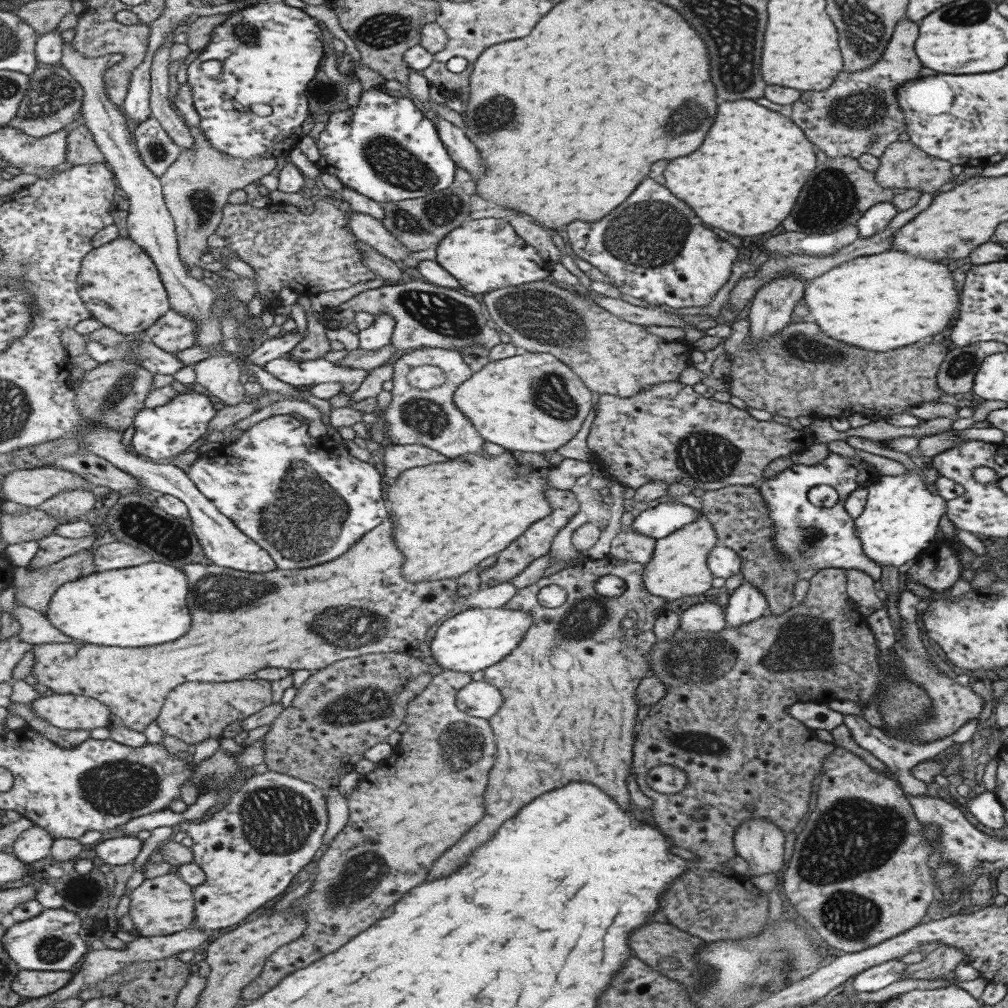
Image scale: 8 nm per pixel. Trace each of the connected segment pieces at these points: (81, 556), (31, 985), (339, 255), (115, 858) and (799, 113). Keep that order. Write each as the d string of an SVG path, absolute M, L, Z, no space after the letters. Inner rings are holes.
M92 548L33 572L25 567L15 568L13 586L17 587L17 604L46 614L61 585L95 573L93 557L95 554Z
M21 970L12 987L22 997L38 999L52 995L66 987L74 978L72 971L28 971Z
M322 199L313 202L314 211L310 215L293 204L271 204L265 208L253 208L247 203L225 206L216 234L228 241L225 252L246 262L256 272L253 280L240 277L233 281L237 290L234 296L242 307L259 296L265 310L276 308L281 305L279 294L283 288L312 297L375 278L358 252L357 236L351 231L346 212Z
M125 836L105 839L102 843L94 845L96 856L107 865L121 866L135 860L141 852L143 840L137 837Z
M905 18L899 20L875 64L851 74L839 72L827 90L800 92L800 98L791 106L789 120L803 128L807 140L815 149L823 151L827 159L847 157L856 160L863 153L879 158L885 147L905 132L895 90L920 77L921 62L914 53L917 35L918 23Z

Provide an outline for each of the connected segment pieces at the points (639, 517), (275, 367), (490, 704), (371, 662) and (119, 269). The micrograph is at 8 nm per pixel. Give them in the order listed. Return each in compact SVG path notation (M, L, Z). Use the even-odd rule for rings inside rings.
M663 502L635 515L635 519L627 529L635 529L641 536L647 536L654 541L671 535L685 524L691 524L700 516L700 511L682 503Z
M288 356L268 362L265 369L279 380L297 386L315 386L325 382L340 382L343 394L352 394L367 376L365 369L338 365L328 358L297 362Z
M484 680L469 681L454 696L455 706L465 714L489 719L502 706L502 694Z
M377 653L374 655L361 655L355 658L347 658L333 663L331 667L322 669L321 671L312 672L312 675L302 684L302 687L298 689L297 696L293 700L293 704L289 708L285 708L282 713L274 720L268 732L263 736L265 744L264 747L264 763L266 766L275 772L283 773L284 775L299 777L301 780L310 782L307 780L307 772L313 772L317 776L321 776L321 782L310 782L319 788L324 790L336 787L339 784L339 780L347 774L347 766L351 768L355 762L361 760L363 754L367 752L374 744L383 743L386 736L389 736L391 732L403 723L403 717L406 716L409 702L414 696L417 696L429 682L430 668L427 665L423 665L421 659L414 660L411 655L402 653Z
M119 236L94 248L83 261L78 287L93 317L125 337L153 327L172 308L158 265L131 237Z

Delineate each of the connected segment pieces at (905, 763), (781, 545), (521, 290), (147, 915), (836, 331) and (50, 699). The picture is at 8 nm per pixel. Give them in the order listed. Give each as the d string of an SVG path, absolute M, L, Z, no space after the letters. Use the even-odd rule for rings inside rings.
M842 715L842 723L847 727L847 730L849 730L853 742L855 742L859 748L864 748L867 752L869 752L869 754L872 754L875 758L877 758L877 760L880 760L886 768L891 770L893 775L897 777L897 783L901 787L902 792L913 796L925 795L926 797L929 797L925 794L924 782L913 777L911 773L913 766L927 759L935 759L936 756L939 756L943 752L947 751L951 744L961 743L964 745L966 741L971 740L972 734L976 731L977 726L977 720L972 718L966 720L963 725L957 728L957 730L949 736L945 736L930 743L919 744L889 736L889 734L885 734L883 730L869 725L869 723L867 723L865 719L859 715Z
M829 451L817 464L806 466L792 463L773 478L761 478L753 484L772 520L775 549L783 557L782 560L785 560L783 569L795 572L806 569L856 569L865 572L873 580L877 579L880 568L863 555L861 542L857 539L853 526L854 519L844 511L842 504L852 490L866 488L879 476L881 475L870 464L858 457L844 457ZM819 484L827 484L837 493L837 502L830 508L817 507L807 501L807 490Z
M550 278L498 288L479 296L478 299L490 316L489 323L498 332L509 335L510 343L518 351L552 354L582 380L589 392L597 392L599 395L629 398L643 387L675 381L679 372L693 363L689 355L694 347L687 341L667 342L659 336L648 334L643 326L613 316L592 300L583 298L582 293L567 289Z
M177 872L165 876L144 879L130 894L129 913L140 936L169 936L191 928L197 916L194 887Z
M888 250L854 257L805 282L801 299L811 321L825 336L863 350L883 352L935 336L953 322L951 314L958 298L951 271L937 261Z
M56 692L32 702L34 712L49 724L66 730L109 728L111 709L95 697Z

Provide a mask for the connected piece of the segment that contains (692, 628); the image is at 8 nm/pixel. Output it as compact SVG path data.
M713 602L695 604L680 614L678 628L686 633L710 632L720 634L724 627L724 610Z

